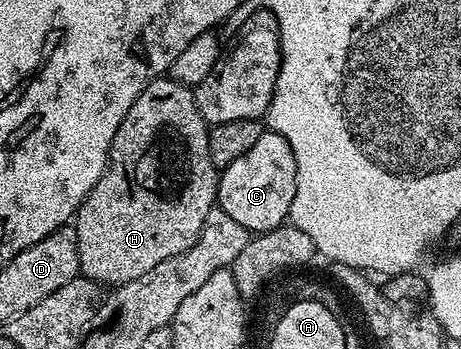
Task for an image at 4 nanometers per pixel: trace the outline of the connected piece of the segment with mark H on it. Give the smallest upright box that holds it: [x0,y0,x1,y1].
[75,78,219,286]

